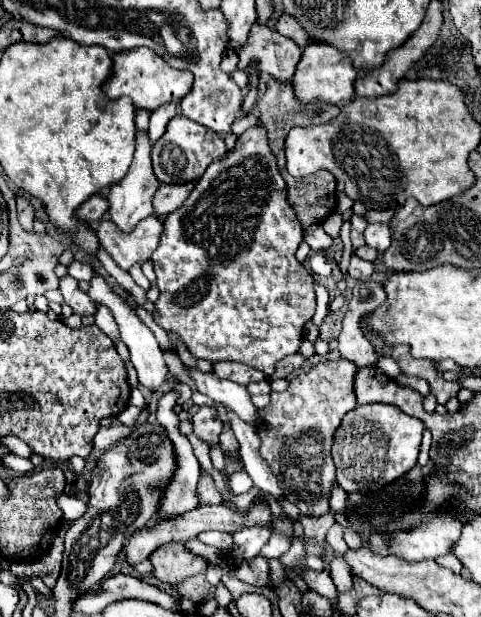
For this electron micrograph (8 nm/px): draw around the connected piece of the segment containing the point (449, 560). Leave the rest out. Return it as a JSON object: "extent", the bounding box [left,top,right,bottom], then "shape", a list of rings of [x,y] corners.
{"extent":[435,554,461,572],"shape":[[[445,554],[445,556],[441,556],[441,558],[437,558],[435,560],[439,566],[449,566],[453,572],[461,572],[461,562],[459,562],[459,558],[455,556],[455,554]]]}

